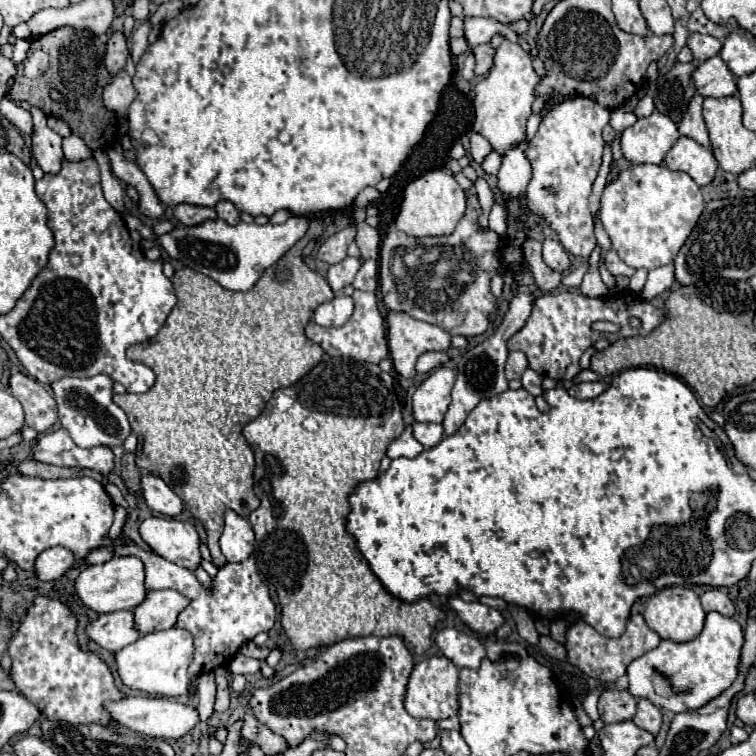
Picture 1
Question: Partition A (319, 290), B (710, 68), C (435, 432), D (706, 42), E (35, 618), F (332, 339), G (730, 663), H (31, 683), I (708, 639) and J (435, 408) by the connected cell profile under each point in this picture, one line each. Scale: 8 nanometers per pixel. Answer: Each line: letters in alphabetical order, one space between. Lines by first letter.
A
B
C
D
E H
F
G I
J

